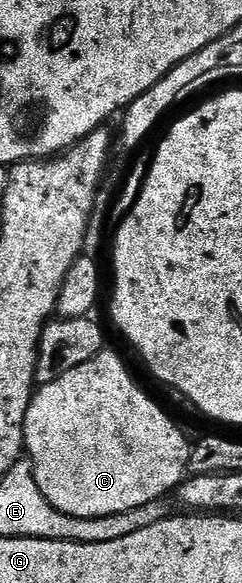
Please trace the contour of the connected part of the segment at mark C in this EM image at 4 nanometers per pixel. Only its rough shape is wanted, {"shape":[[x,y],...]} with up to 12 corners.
{"shape":[[111,351],[33,392],[24,447],[75,517],[167,498],[190,441]]}

